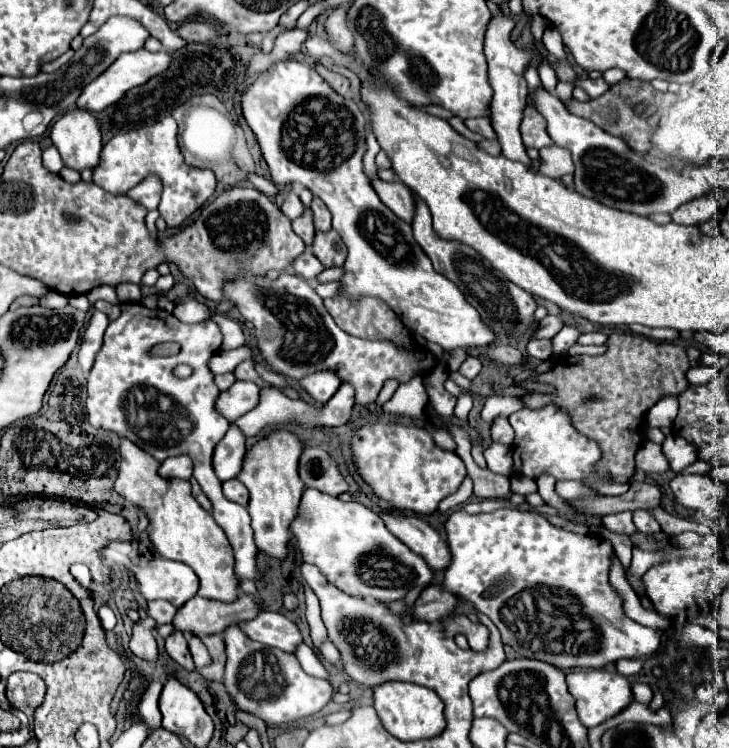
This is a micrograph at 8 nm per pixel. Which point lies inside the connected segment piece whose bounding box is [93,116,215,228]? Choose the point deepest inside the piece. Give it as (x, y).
(125, 159)

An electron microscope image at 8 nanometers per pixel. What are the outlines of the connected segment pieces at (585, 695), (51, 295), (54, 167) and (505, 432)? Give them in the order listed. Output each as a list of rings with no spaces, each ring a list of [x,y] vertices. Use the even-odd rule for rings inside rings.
[[[583,670],[567,674],[567,688],[569,694],[575,698],[579,720],[587,728],[593,728],[603,720],[619,714],[619,710],[623,710],[633,700],[629,680],[617,672],[607,672],[607,670]]]
[[[50,291],[43,298],[39,298],[39,306],[50,310],[58,310],[59,308],[63,308],[65,304],[67,304],[67,296],[55,291]]]
[[[55,146],[43,150],[43,166],[47,170],[51,170],[53,174],[59,174],[59,170],[63,168],[63,160],[61,160],[61,156],[59,156],[59,152],[57,152]]]
[[[495,418],[495,422],[491,424],[491,438],[493,438],[493,442],[511,446],[513,436],[515,436],[515,434],[513,434],[513,430],[511,430],[509,420],[507,420],[507,418]]]

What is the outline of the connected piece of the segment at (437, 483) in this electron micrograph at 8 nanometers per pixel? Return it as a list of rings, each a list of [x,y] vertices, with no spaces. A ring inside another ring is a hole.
[[[371,424],[361,428],[351,442],[361,476],[377,496],[389,500],[393,508],[417,514],[433,514],[439,502],[455,494],[467,476],[463,460],[455,452],[445,452],[433,444],[423,426]]]

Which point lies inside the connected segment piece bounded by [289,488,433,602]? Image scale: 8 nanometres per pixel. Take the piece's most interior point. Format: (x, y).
(349, 543)

